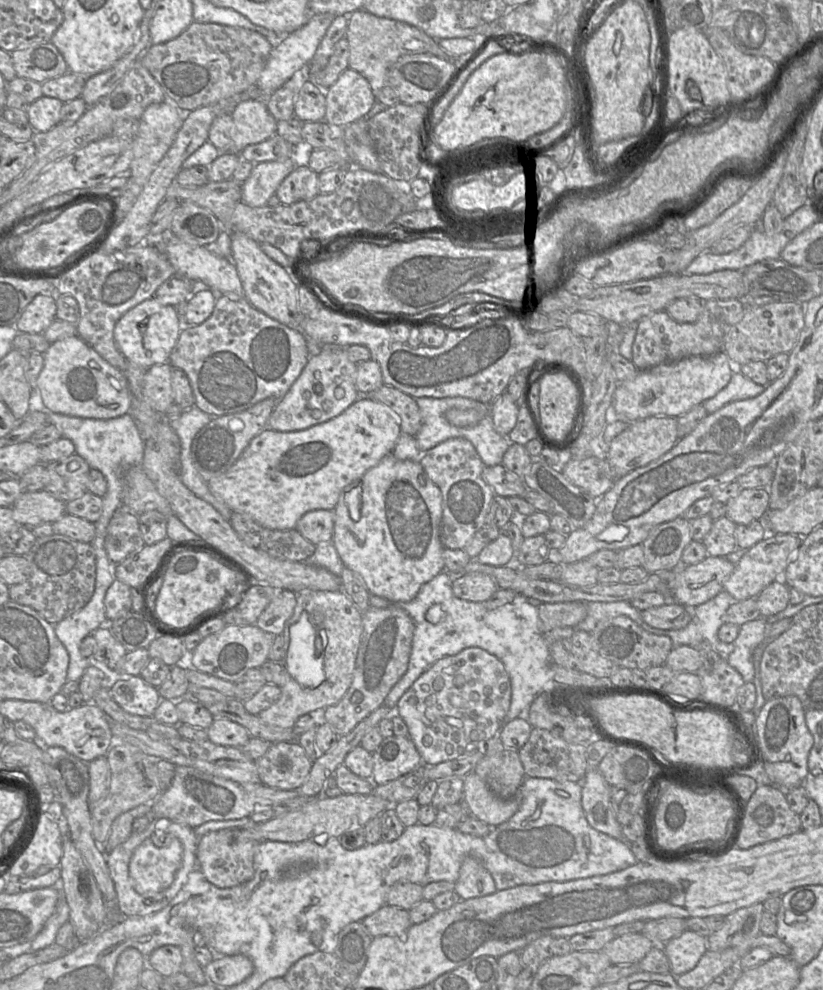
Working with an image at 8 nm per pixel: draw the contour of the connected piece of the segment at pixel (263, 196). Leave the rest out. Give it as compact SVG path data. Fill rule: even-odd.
M295 158L256 164L241 184L240 201L250 207L265 206L270 196L294 168Z

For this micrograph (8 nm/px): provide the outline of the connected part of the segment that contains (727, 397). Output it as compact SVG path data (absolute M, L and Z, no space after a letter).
M732 373L729 383L715 396L705 400L702 405L708 414L713 413L730 402L754 398L764 389L765 386L753 382L742 373Z

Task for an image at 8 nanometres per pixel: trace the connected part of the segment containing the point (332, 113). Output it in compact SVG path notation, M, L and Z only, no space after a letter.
M351 68L325 90L325 98L324 120L336 129L360 120L377 101L367 79Z

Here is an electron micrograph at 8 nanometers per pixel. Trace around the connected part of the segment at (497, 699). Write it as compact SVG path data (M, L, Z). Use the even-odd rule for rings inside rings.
M470 647L430 666L399 699L393 715L405 721L409 737L422 758L422 765L434 766L482 750L487 740L498 736L510 708L511 692L510 677L504 664L486 650Z

